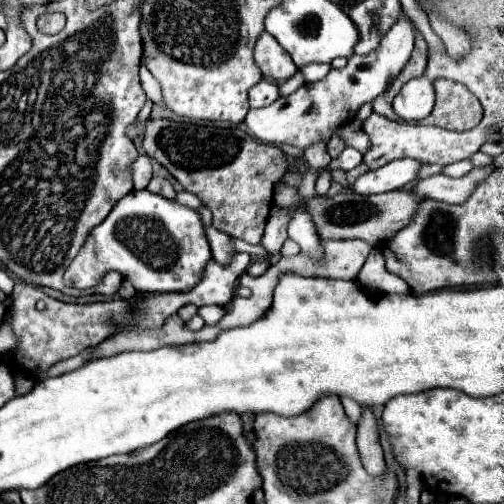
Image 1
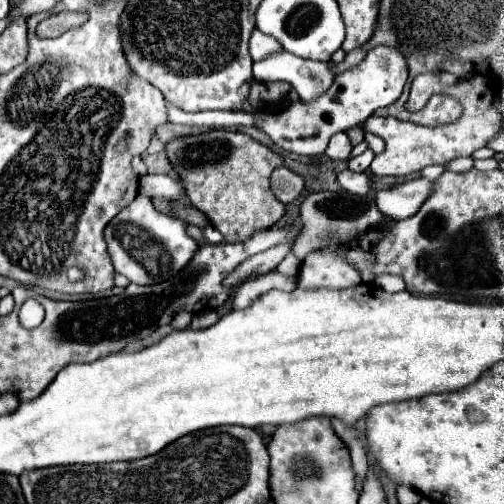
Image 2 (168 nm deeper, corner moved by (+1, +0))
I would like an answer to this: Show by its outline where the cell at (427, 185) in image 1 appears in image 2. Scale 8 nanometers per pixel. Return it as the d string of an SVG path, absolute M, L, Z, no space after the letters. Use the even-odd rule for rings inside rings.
M414 179L406 181L402 185L396 185L392 189L380 191L376 195L376 205L382 213L386 213L392 219L406 219L422 207L426 201L426 195L430 195L430 187L434 187L434 181L430 179Z

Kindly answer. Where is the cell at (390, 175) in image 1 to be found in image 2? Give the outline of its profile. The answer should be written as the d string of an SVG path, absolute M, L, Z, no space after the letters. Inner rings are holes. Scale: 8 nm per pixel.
M350 169L338 175L338 183L344 191L352 195L368 195L372 191L372 175L370 173L354 173Z

